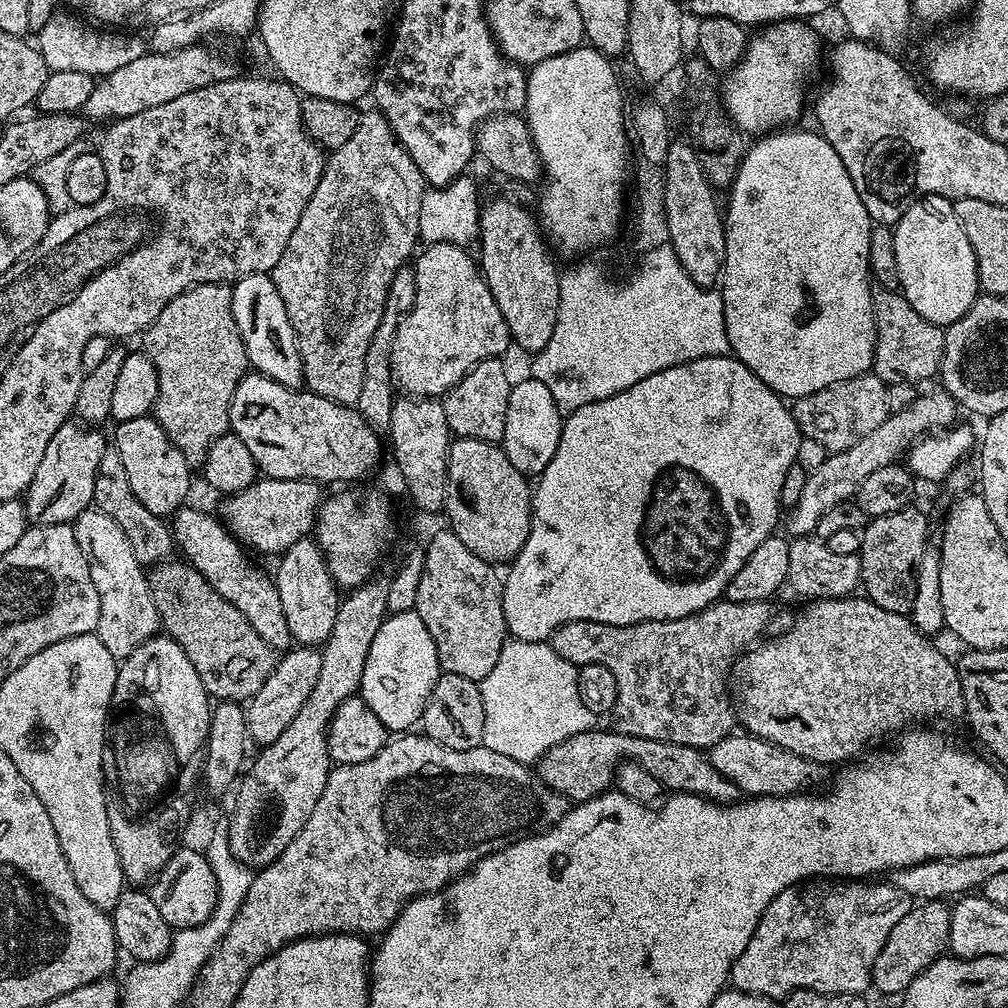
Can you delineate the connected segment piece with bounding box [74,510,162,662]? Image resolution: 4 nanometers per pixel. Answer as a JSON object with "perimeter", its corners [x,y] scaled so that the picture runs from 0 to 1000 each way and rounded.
{"perimeter":[[[88,506],[73,517],[75,532],[85,542],[89,573],[97,584],[99,612],[93,628],[118,657],[123,655],[141,637],[150,635],[160,626],[159,610],[153,601],[144,561],[137,558],[129,534],[121,530],[121,522],[97,506]]]}

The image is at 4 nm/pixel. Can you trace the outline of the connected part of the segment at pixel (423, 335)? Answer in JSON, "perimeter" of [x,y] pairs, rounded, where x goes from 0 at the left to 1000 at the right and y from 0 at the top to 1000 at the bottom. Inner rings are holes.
{"perimeter":[[[427,242],[420,247],[411,258],[411,304],[401,313],[401,316],[393,325],[391,339],[389,340],[389,375],[394,386],[398,390],[404,391],[409,395],[437,395],[443,391],[448,384],[454,380],[462,370],[474,359],[499,354],[500,348],[506,345],[506,334],[504,324],[498,315],[498,308],[494,308],[492,297],[488,295],[488,290],[484,287],[484,282],[474,265],[473,259],[463,254],[461,247],[454,242]]]}

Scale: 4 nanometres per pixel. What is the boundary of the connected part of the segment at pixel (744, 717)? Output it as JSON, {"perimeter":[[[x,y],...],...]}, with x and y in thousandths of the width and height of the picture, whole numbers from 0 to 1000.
{"perimeter":[[[853,589],[832,591],[829,595],[807,595],[799,598],[799,600],[799,603],[791,609],[790,616],[779,625],[778,631],[770,631],[767,635],[759,634],[749,641],[743,642],[726,662],[724,690],[728,695],[728,702],[732,707],[732,714],[736,722],[738,718],[737,725],[739,727],[750,730],[753,734],[771,738],[774,742],[784,744],[788,748],[800,752],[805,757],[814,760],[820,760],[820,758],[833,760],[838,756],[848,755],[854,749],[852,746],[860,738],[867,737],[872,730],[877,730],[880,726],[890,725],[889,727],[892,727],[910,716],[929,714],[932,710],[938,710],[940,714],[946,713],[947,710],[950,710],[950,712],[956,710],[954,677],[947,658],[943,654],[940,656],[925,640],[926,636],[905,620],[904,614],[898,608],[875,605],[875,601],[871,601],[865,595]]]}

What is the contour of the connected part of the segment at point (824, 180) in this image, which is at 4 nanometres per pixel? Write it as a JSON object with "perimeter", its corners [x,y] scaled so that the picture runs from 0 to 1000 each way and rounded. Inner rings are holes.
{"perimeter":[[[767,129],[755,134],[750,144],[739,150],[726,186],[721,191],[722,206],[717,211],[718,235],[720,236],[720,256],[716,271],[716,293],[718,295],[718,318],[725,352],[736,358],[757,381],[775,395],[793,395],[803,393],[824,381],[842,377],[848,373],[856,373],[865,364],[867,343],[869,342],[869,320],[865,311],[863,296],[863,232],[867,219],[861,215],[859,204],[855,204],[855,196],[851,196],[851,188],[847,188],[847,181],[843,181],[843,173],[839,173],[839,165],[835,165],[835,157],[819,141],[813,130],[786,131],[790,129]]]}

